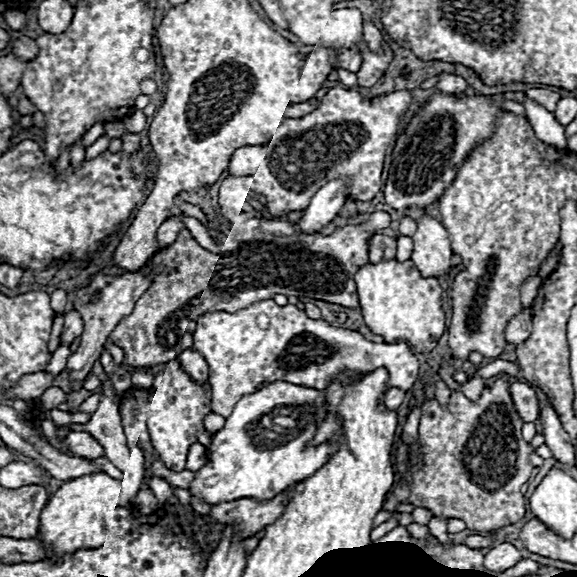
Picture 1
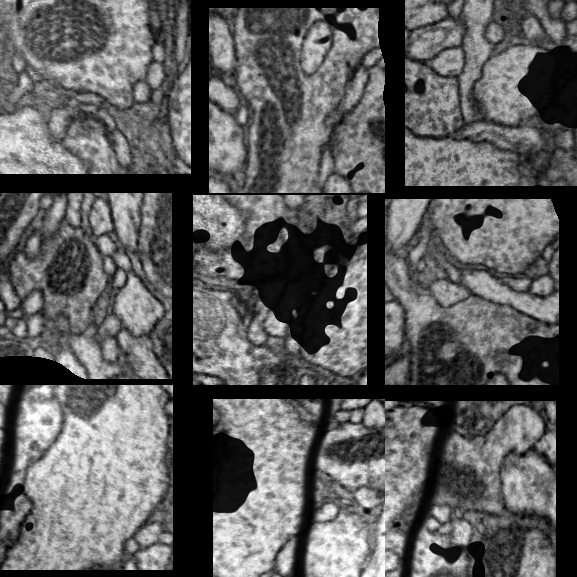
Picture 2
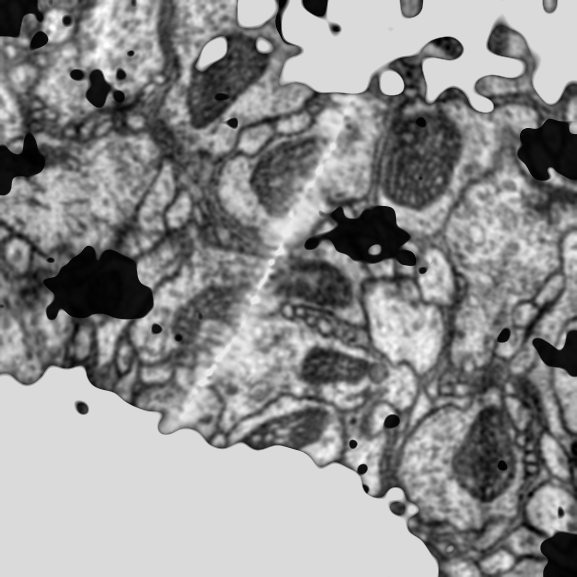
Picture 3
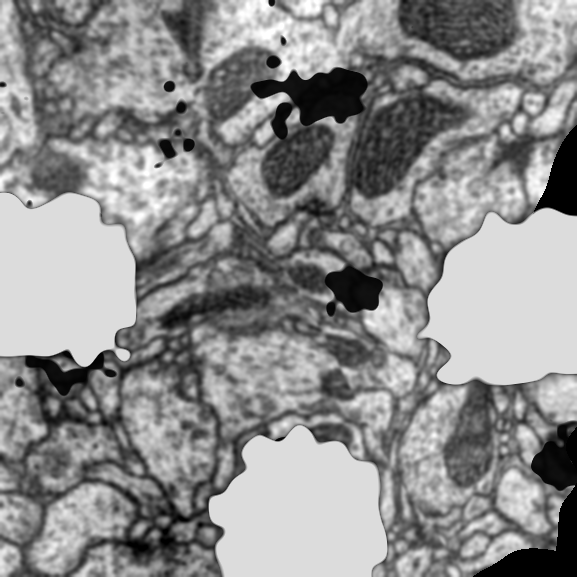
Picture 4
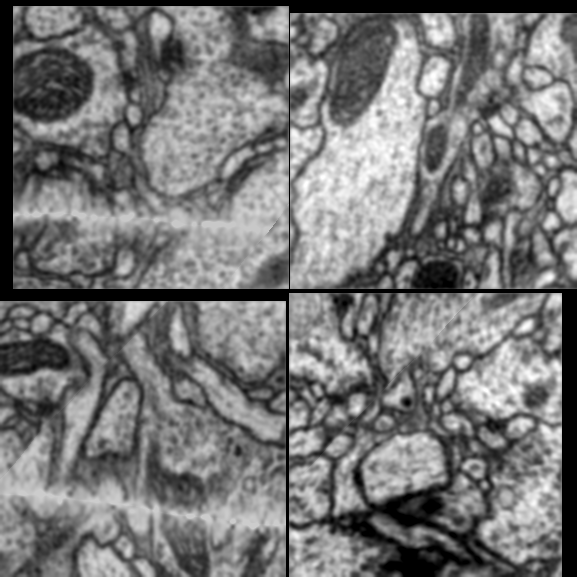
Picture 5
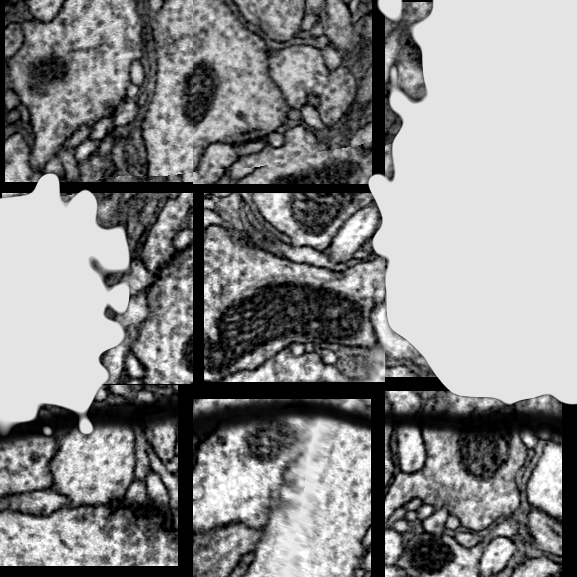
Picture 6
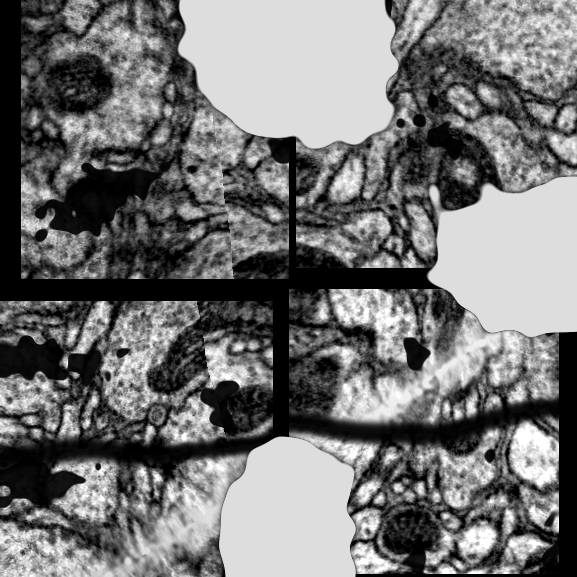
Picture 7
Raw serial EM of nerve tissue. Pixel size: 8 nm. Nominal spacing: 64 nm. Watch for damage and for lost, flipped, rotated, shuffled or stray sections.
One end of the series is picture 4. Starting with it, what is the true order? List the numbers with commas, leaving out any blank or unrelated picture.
4, 3, 1, 6, 7, 2, 5

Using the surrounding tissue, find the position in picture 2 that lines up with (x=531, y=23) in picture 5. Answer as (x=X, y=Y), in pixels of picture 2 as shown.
(x=329, y=129)

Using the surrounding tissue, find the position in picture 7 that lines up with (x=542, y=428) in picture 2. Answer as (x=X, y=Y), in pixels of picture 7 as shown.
(x=392, y=229)

